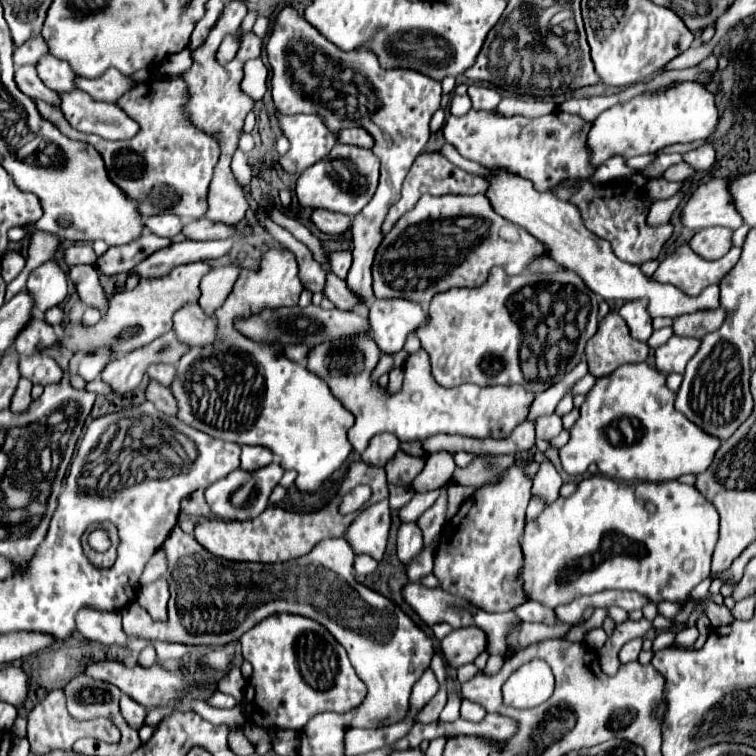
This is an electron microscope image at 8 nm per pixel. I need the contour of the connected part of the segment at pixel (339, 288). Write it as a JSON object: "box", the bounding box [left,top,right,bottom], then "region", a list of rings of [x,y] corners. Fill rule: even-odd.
{"box":[323,274,361,310],"region":[[[327,274],[327,286],[323,292],[339,310],[353,310],[361,306],[361,298],[349,290],[347,282],[337,278],[335,274]]]}

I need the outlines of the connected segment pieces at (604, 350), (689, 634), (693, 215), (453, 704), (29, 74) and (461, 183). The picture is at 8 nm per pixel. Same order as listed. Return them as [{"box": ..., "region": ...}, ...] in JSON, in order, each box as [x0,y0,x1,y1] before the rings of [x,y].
[{"box":[585,312,649,378],"region":[[[609,312],[601,320],[597,334],[587,342],[585,354],[589,372],[601,378],[623,364],[643,362],[649,354],[649,346],[631,338],[625,320],[617,312]]]},{"box":[674,626,699,647],"region":[[[691,626],[677,633],[674,643],[678,646],[689,647],[699,636],[699,631],[696,626]]]},{"box":[681,178,743,232],"region":[[[713,178],[691,192],[687,204],[681,210],[681,222],[685,228],[695,232],[709,226],[727,226],[737,230],[743,224],[729,198],[725,184],[727,180],[729,178]]]},{"box":[439,692,461,722],"region":[[[451,692],[449,698],[447,698],[447,706],[443,708],[439,720],[443,720],[443,722],[453,722],[453,720],[457,720],[457,718],[459,718],[459,702],[461,702],[461,700],[459,700],[457,692]]]},{"box":[15,66,61,108],"region":[[[21,66],[21,68],[15,72],[15,82],[17,82],[19,90],[25,92],[27,96],[45,100],[45,102],[49,102],[49,104],[55,106],[55,108],[61,106],[59,94],[53,92],[53,90],[49,90],[49,88],[41,82],[41,78],[37,76],[35,66]]]},{"box":[383,152,489,234],"region":[[[435,152],[435,154],[421,154],[413,162],[413,166],[411,166],[411,170],[409,170],[405,182],[403,182],[403,190],[401,190],[399,202],[389,208],[389,214],[387,214],[385,222],[383,222],[383,232],[387,234],[395,226],[397,218],[401,218],[407,210],[411,210],[423,194],[431,194],[431,196],[443,196],[443,194],[477,194],[477,192],[487,192],[487,190],[489,190],[489,182],[485,178],[473,176],[473,174],[457,168],[445,156],[441,156],[439,152]]]}]

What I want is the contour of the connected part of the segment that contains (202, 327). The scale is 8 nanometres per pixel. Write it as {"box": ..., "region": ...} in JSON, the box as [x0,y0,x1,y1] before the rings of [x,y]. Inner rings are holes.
{"box":[175,304,219,346],"region":[[[199,304],[183,306],[175,314],[175,332],[181,342],[189,342],[191,346],[209,346],[217,342],[219,330],[213,318],[205,316],[199,308]]]}

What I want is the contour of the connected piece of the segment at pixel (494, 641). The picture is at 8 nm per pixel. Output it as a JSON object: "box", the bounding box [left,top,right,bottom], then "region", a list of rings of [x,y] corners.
{"box":[455,610,521,656],"region":[[[459,610],[459,618],[457,618],[457,626],[455,628],[477,626],[489,638],[487,652],[505,656],[505,652],[507,652],[507,634],[517,622],[521,622],[521,620],[513,612],[491,614],[491,612],[485,612],[485,610],[477,610],[475,614],[471,614],[467,610]]]}

